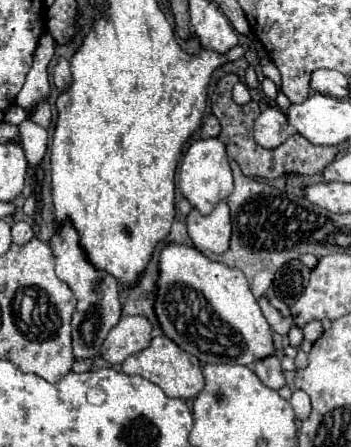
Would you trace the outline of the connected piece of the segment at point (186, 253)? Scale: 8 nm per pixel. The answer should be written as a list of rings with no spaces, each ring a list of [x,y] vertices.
[[[168,243],[160,251],[158,259],[158,281],[156,281],[156,303],[154,313],[166,337],[170,337],[186,353],[200,359],[200,363],[234,363],[250,365],[266,355],[274,353],[270,327],[258,307],[256,297],[248,289],[248,281],[242,271],[214,263],[210,257],[202,255],[196,247],[182,243]]]

